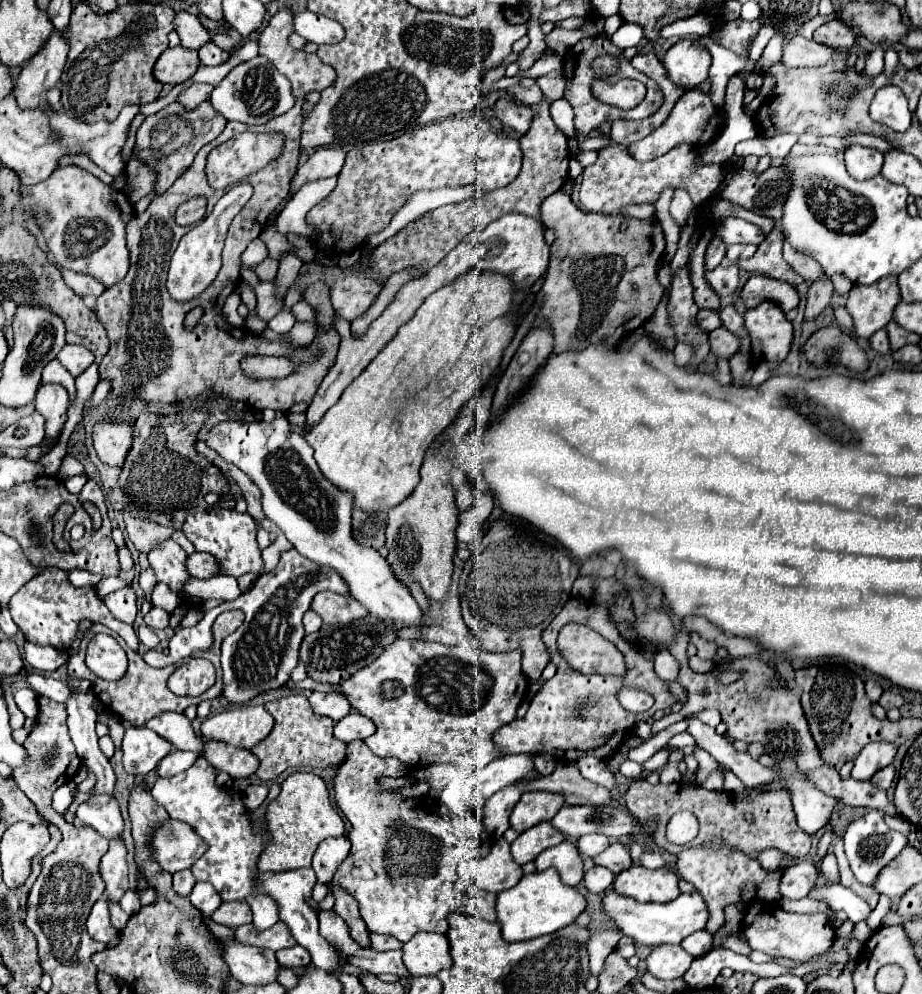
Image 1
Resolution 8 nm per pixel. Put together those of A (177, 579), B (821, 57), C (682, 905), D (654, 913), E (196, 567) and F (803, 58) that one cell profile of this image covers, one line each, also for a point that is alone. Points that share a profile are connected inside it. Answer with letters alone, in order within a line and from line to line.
A
B F
C D
E

